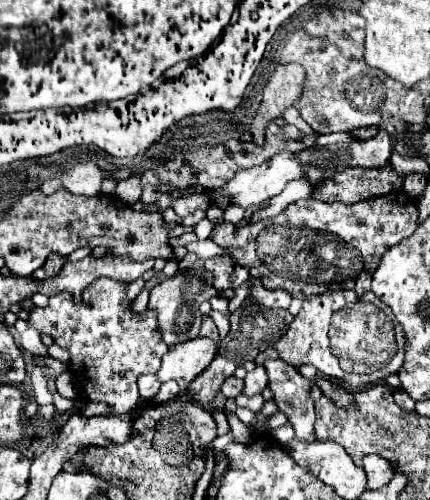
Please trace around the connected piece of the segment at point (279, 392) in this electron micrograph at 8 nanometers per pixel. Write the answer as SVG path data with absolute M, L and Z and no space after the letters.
M282 359L264 361L264 369L268 375L268 389L272 391L272 399L288 417L288 423L294 427L296 437L304 441L314 441L314 401L310 399L312 383L304 379L298 369L284 363Z

